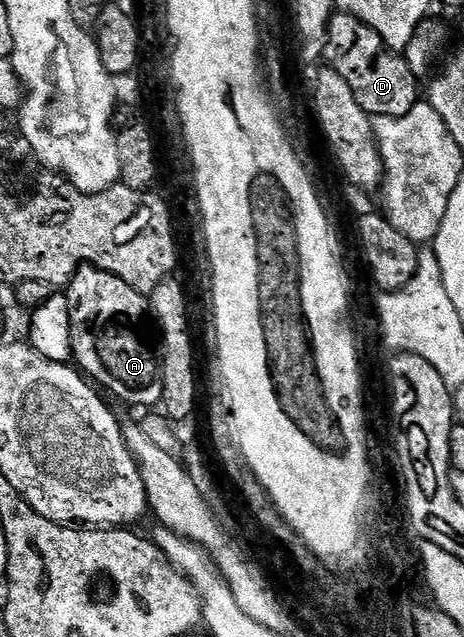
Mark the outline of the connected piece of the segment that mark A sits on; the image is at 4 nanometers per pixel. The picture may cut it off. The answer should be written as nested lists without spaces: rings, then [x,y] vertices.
[[[92,264],[79,266],[64,295],[68,302],[70,351],[73,359],[78,359],[77,367],[116,399],[138,408],[155,407],[162,399],[162,333],[150,311],[149,299],[132,290],[128,282]]]

